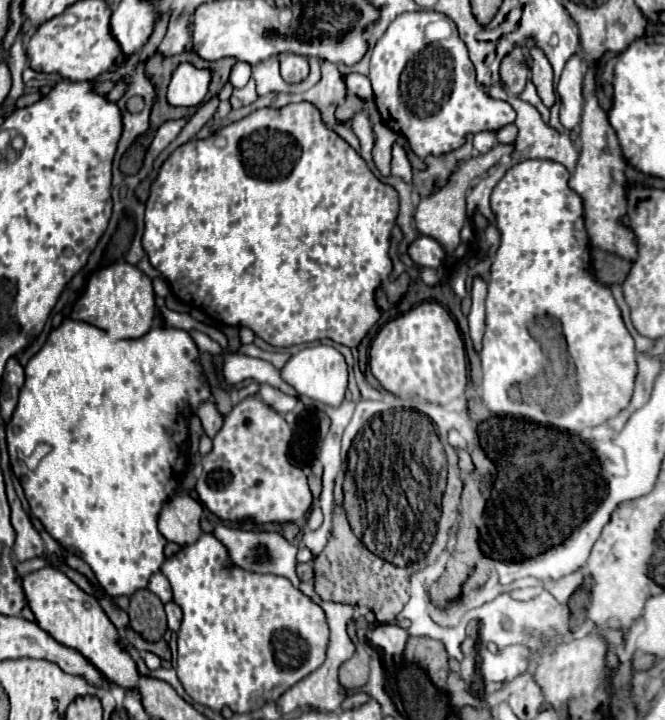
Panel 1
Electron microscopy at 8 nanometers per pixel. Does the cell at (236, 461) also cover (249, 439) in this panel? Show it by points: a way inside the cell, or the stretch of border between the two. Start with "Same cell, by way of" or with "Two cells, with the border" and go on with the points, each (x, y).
Same cell, by way of (241, 450)

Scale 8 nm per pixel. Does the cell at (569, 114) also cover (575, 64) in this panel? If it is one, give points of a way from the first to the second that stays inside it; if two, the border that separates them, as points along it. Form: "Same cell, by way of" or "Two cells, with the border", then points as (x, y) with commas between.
Same cell, by way of (565, 89)

